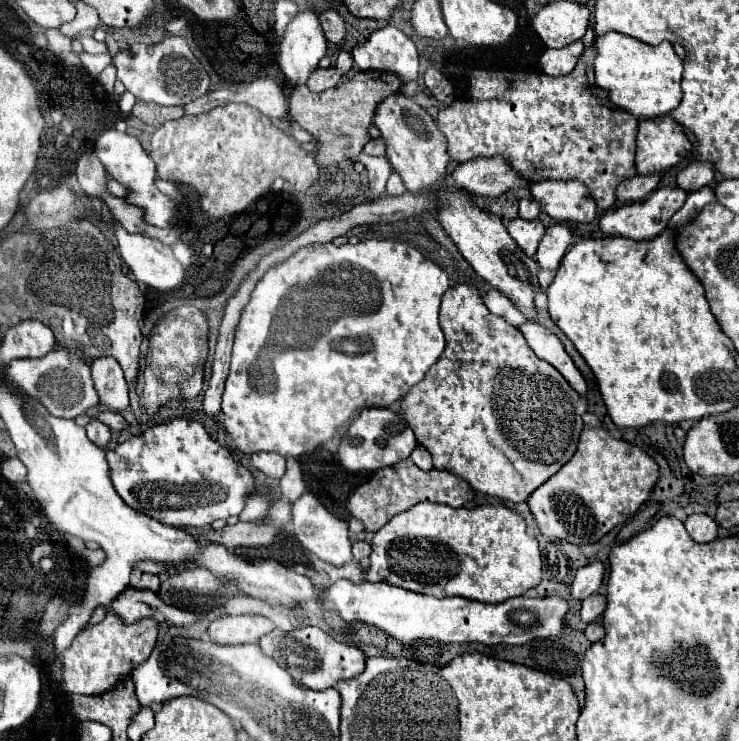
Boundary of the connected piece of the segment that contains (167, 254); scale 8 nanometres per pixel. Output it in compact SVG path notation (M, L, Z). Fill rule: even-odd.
M114 218L114 234L118 238L118 248L120 248L120 254L124 258L124 262L128 264L128 268L134 272L136 280L150 286L150 288L156 288L156 290L172 290L176 288L182 280L184 280L184 266L174 258L170 246L164 246L160 240L154 240L154 238L146 238L142 234L128 234L120 222Z

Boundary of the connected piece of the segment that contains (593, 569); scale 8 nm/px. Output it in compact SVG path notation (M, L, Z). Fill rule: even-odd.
M600 560L578 568L574 584L572 584L572 596L578 598L578 600L584 600L590 594L594 594L602 586L604 572L606 572L606 568L604 568L604 564Z

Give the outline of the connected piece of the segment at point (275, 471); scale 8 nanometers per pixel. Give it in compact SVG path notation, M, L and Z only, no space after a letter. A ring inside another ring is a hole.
M254 452L250 460L252 466L258 468L268 478L282 478L286 472L286 460L274 452Z

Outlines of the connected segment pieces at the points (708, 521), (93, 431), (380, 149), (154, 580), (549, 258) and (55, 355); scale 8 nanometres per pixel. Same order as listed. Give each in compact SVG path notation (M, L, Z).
M692 514L692 516L688 516L688 520L684 524L686 524L690 538L698 544L706 544L706 542L712 542L718 538L718 524L714 518L710 518L706 514Z
M92 420L92 422L86 426L86 434L88 434L88 438L90 438L98 448L102 448L102 450L108 448L110 438L112 438L110 428L104 426L102 422L96 422L96 420Z
M374 138L366 144L364 152L370 154L370 156L386 156L386 144L384 144L382 138Z
M142 574L140 580L134 584L134 588L144 588L144 590L150 590L150 592L156 592L160 590L160 578L154 576L154 574Z
M552 224L550 228L546 228L546 234L542 236L536 252L536 262L542 268L556 270L566 250L570 248L570 238L572 238L572 232L566 224Z
M56 348L42 358L22 358L12 360L6 368L6 382L28 396L40 400L52 416L60 418L76 418L92 408L98 408L100 398L96 394L90 364L80 354L68 348Z

